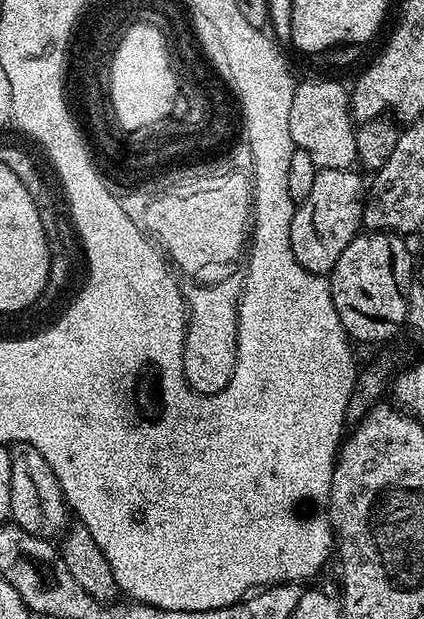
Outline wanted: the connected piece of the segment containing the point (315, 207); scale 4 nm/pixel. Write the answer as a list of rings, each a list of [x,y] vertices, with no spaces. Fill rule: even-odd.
[[[352,168],[317,169],[310,196],[306,196],[306,200],[293,209],[290,220],[290,248],[298,264],[302,264],[302,268],[311,274],[331,275],[334,264],[338,264],[338,256],[342,256],[342,252],[346,252],[346,248],[354,241],[356,235],[361,233],[366,201],[366,182],[363,182],[354,171],[355,169]]]

